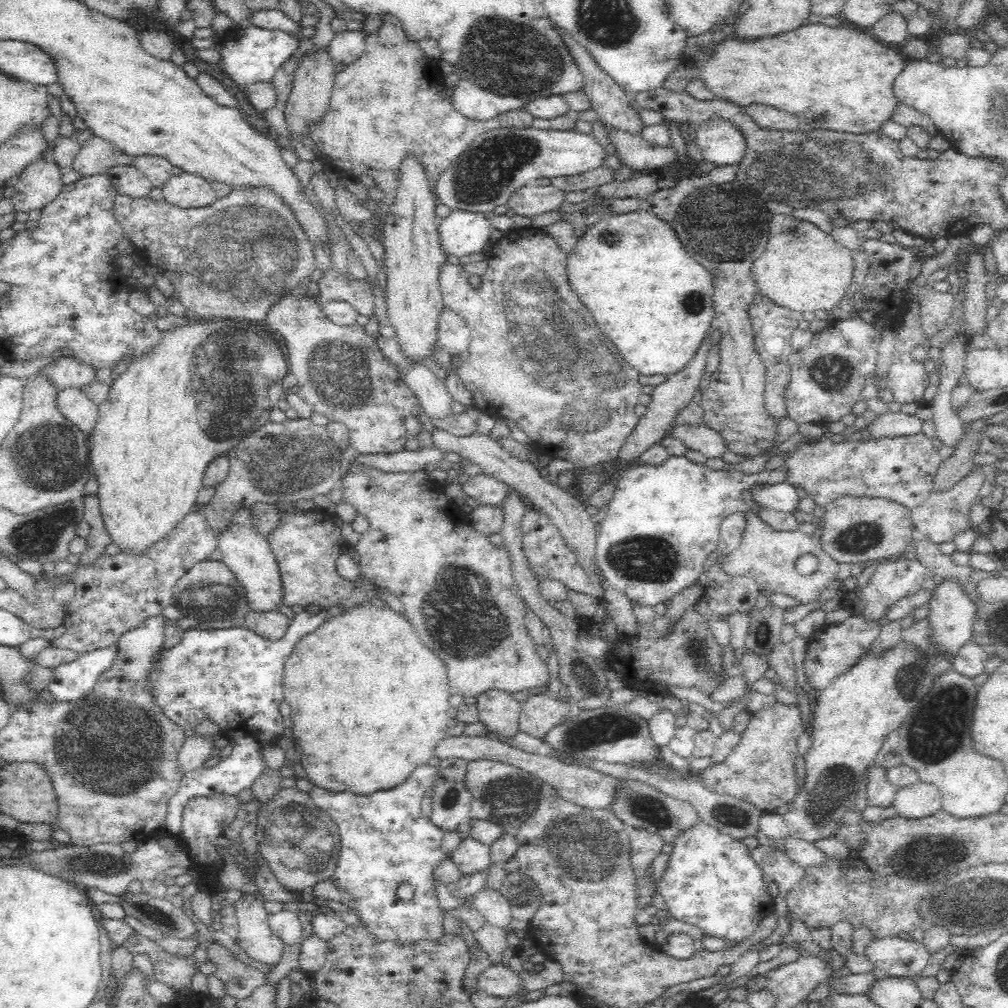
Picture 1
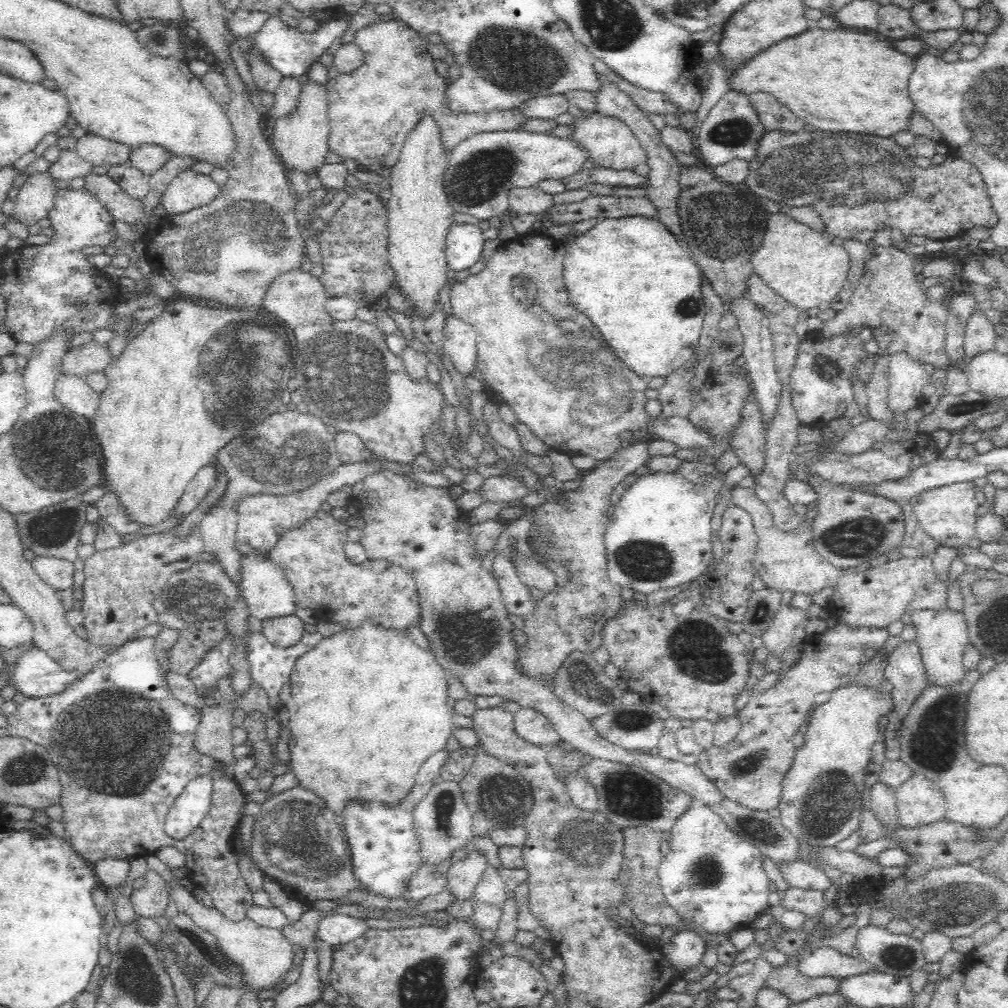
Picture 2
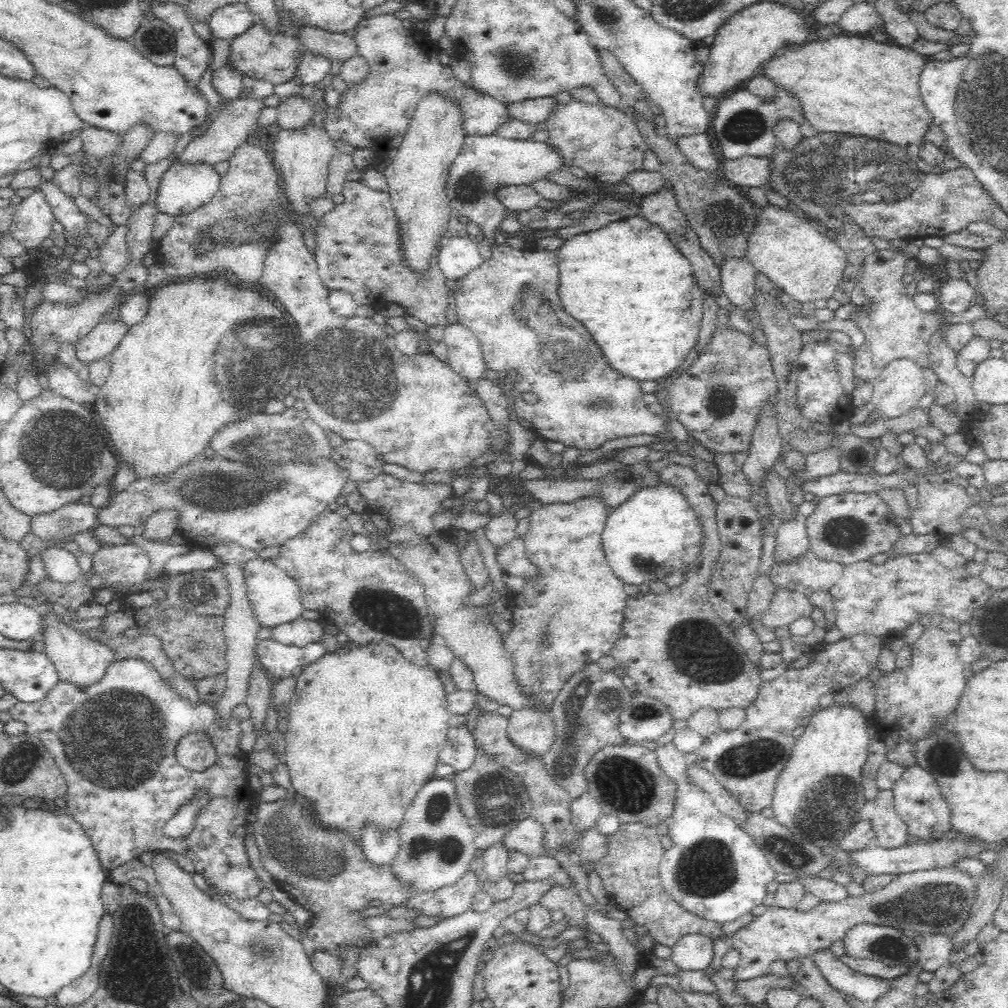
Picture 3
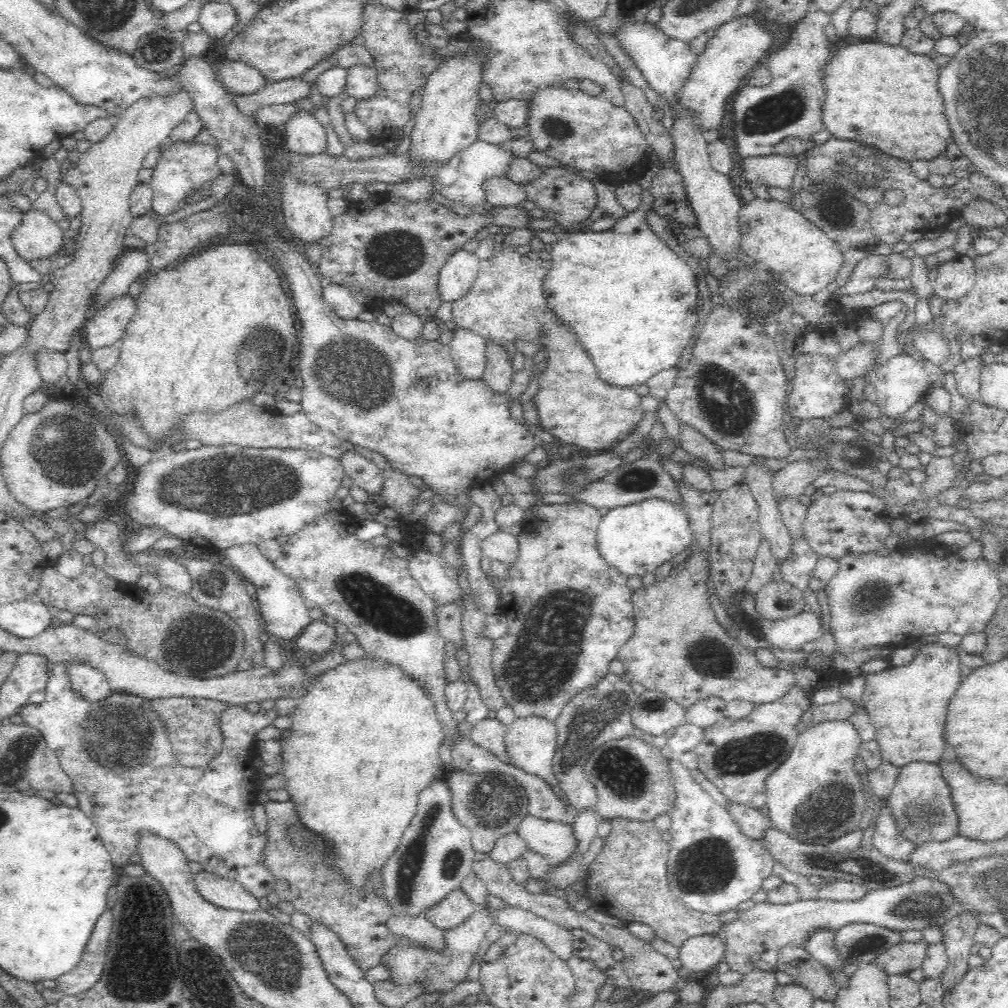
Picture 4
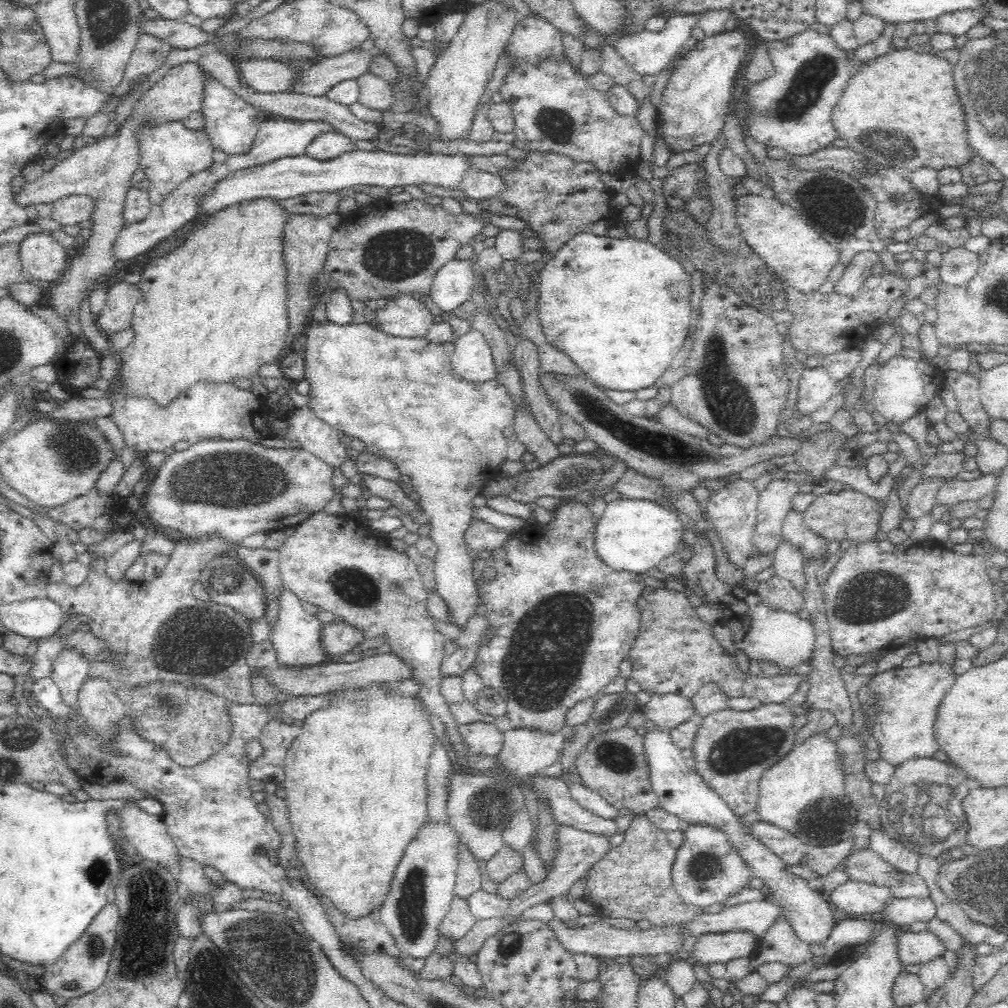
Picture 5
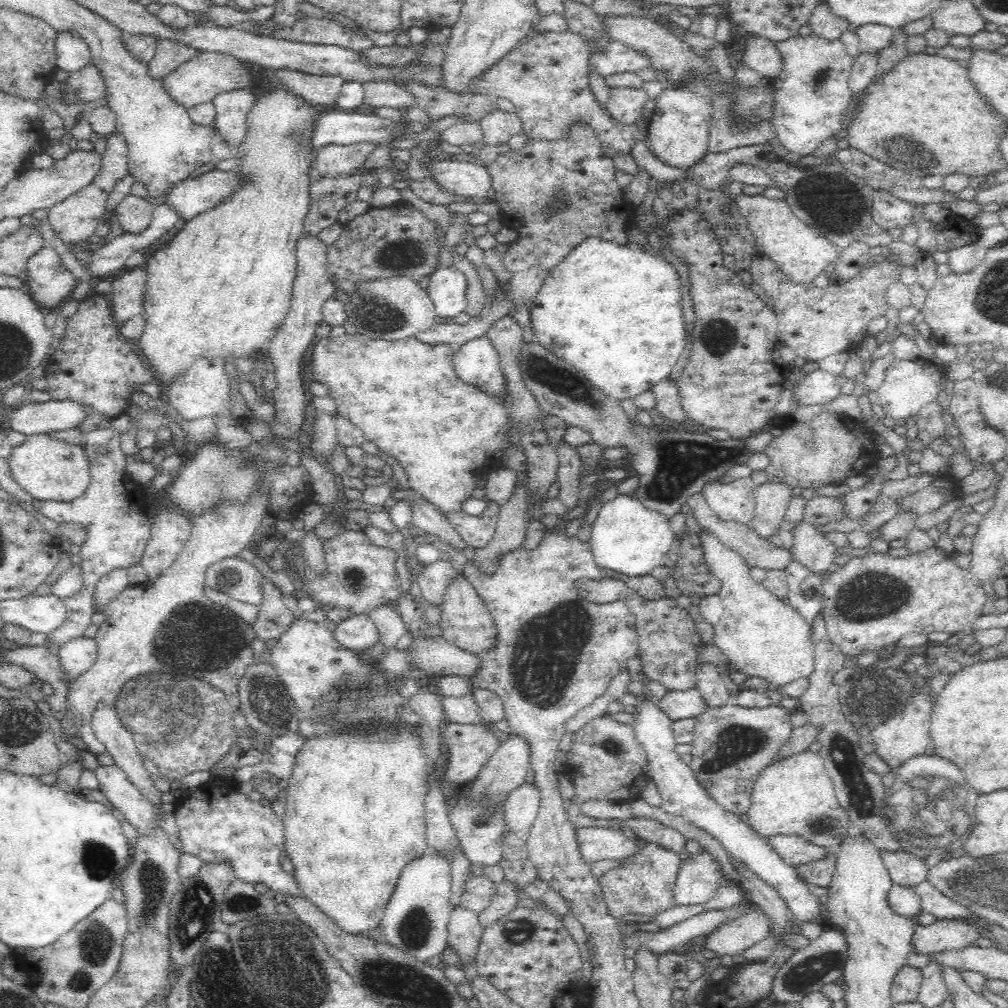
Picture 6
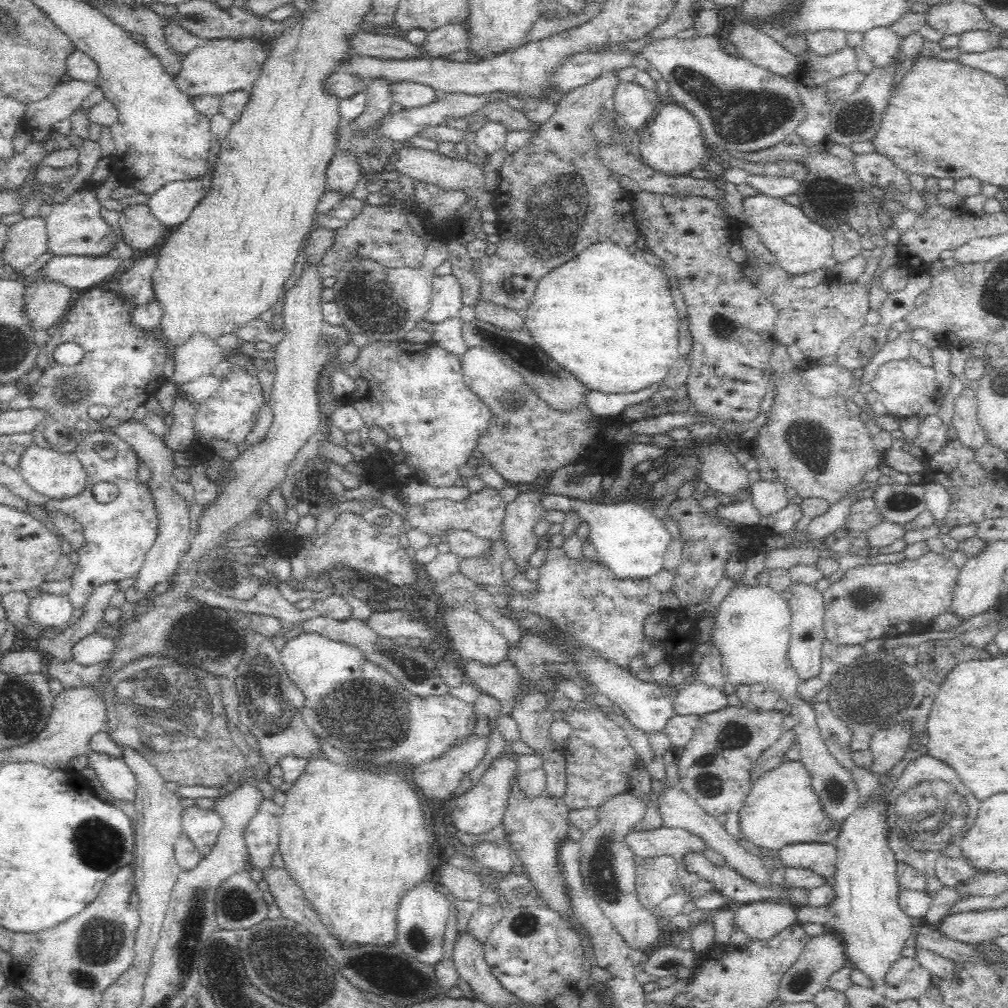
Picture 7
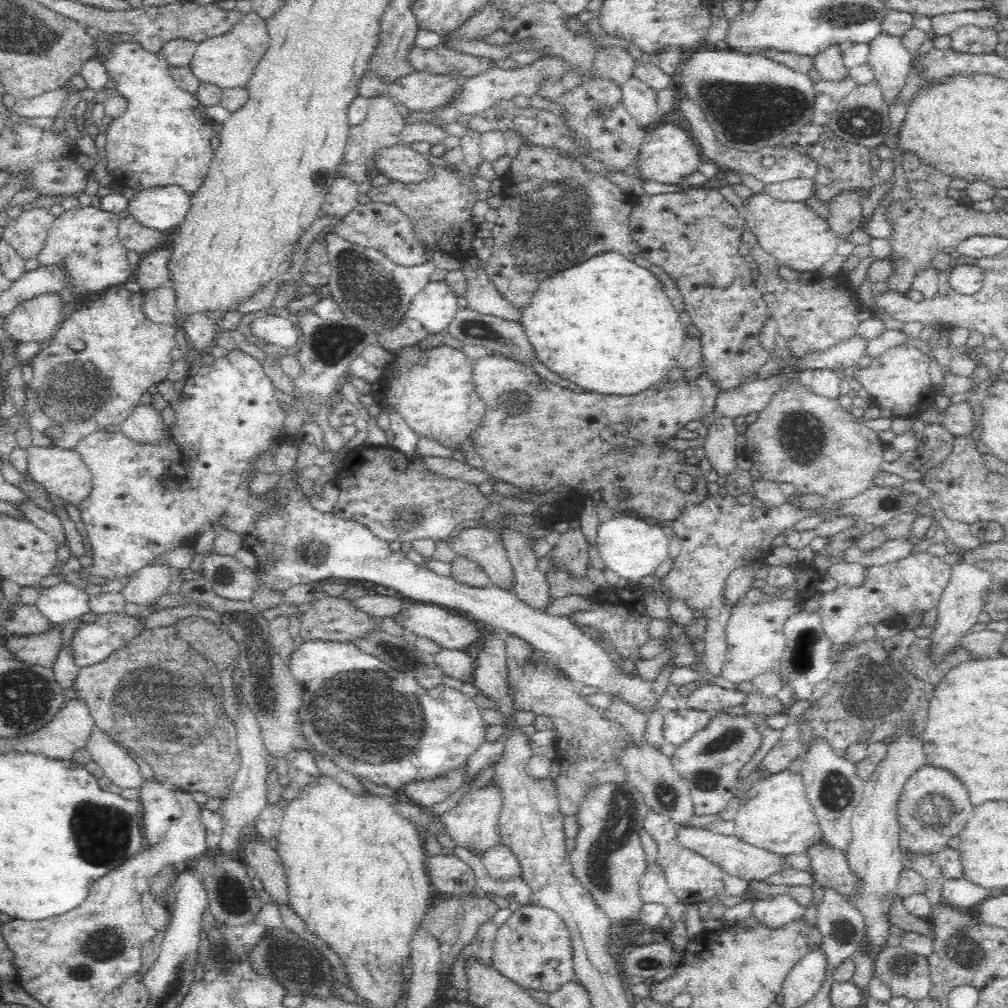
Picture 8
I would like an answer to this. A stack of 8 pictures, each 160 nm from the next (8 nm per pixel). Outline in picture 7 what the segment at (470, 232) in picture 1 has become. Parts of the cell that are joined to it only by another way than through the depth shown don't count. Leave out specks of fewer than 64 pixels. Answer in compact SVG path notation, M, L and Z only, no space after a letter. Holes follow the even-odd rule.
M437 272L434 276L428 310L424 312L422 320L436 327L444 320L459 318L463 306L458 279L450 272L447 274L440 272L440 276Z

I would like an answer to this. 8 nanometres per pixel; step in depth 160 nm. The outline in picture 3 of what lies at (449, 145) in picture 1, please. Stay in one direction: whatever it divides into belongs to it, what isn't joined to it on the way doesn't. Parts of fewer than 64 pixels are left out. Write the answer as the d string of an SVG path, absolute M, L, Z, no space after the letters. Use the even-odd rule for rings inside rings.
M382 13L363 17L354 30L353 39L358 45L358 54L368 61L370 72L364 82L350 86L348 91L342 94L340 111L327 110L323 128L326 128L334 143L343 140L354 149L372 149L375 151L376 157L391 154L403 141L404 133L409 127L420 98L424 98L428 91L440 91L459 102L463 109L464 131L468 135L490 136L494 134L500 124L509 118L506 104L499 102L484 91L472 89L472 85L458 81L449 65L443 65L438 61L439 50L434 44L430 46L430 50L428 50L428 46L418 46L420 42L414 36L416 32L402 15Z

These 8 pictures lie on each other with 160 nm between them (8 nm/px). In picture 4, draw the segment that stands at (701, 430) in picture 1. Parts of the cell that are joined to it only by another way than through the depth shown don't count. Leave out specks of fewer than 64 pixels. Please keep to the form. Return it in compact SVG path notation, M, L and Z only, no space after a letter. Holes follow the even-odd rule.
M515 228L503 240L503 249L497 251L492 258L479 261L479 272L468 295L452 304L452 323L455 328L465 329L483 336L485 340L495 340L499 344L515 343L517 340L530 342L544 347L548 356L548 366L540 374L539 389L531 400L538 411L540 426L550 433L562 445L574 445L586 450L610 450L623 434L636 429L645 414L640 405L641 396L634 388L618 388L605 384L597 378L596 370L588 354L582 350L576 336L570 330L564 330L550 313L544 297L544 277L549 269L549 261L540 259L537 255L522 255L514 250L515 246L529 243L532 238L529 228Z

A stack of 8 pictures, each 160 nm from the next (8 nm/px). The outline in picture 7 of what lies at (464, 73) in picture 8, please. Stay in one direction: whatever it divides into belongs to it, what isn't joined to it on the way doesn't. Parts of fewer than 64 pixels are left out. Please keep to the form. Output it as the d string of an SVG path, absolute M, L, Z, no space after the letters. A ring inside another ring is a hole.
M362 32L352 38L356 55L384 60L430 57L430 51L422 45L412 44L406 37Z

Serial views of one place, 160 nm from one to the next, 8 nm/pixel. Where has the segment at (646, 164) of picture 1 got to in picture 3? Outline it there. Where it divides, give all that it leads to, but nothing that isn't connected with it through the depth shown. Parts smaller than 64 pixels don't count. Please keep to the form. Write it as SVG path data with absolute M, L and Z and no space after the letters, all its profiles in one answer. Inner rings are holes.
M554 99L544 128L548 135L545 143L561 157L564 167L582 168L588 178L600 184L616 184L642 170L648 145L628 114L618 107L613 108L599 101L586 103L572 99L570 102L558 102Z

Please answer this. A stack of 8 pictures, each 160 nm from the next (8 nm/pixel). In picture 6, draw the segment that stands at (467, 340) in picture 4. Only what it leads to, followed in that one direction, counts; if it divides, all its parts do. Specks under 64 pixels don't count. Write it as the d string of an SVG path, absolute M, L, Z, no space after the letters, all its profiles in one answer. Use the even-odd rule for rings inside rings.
M487 336L466 342L460 347L455 352L453 366L459 381L505 404L508 380L501 367L498 351Z

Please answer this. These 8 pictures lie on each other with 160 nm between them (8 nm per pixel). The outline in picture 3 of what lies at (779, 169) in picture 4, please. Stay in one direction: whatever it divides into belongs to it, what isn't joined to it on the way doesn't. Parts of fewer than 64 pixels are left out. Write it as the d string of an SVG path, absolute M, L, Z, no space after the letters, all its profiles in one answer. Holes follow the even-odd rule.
M742 156L737 159L724 159L722 162L721 172L729 182L734 186L748 189L753 186L756 188L767 188L772 184L772 159L770 157L753 157L753 156Z

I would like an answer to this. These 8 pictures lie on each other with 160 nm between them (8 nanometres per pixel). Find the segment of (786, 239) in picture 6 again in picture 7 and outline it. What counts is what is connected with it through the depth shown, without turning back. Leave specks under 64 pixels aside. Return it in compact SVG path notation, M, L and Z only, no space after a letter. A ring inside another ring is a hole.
M762 193L742 198L744 221L752 227L766 245L766 248L776 256L778 264L790 276L807 274L823 268L833 256L833 236L828 228L812 221L800 208L788 204L782 198L774 198Z

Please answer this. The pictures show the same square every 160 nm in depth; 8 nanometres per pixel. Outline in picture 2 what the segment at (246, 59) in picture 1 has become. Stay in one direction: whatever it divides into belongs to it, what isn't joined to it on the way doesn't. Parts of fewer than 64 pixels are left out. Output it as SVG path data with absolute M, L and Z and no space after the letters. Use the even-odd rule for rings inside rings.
M342 14L340 18L328 20L321 24L320 30L316 32L298 32L295 28L288 26L280 17L269 16L262 28L254 34L249 44L258 45L266 59L280 71L285 77L300 78L304 76L304 72L308 72L316 62L320 62L320 56L328 50L335 47L332 42L336 38L340 38L352 24L352 14Z

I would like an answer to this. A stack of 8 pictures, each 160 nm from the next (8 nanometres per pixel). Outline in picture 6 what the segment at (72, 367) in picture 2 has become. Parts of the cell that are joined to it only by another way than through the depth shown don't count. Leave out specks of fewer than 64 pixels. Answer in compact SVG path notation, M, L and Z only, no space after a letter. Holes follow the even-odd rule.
M137 266L125 269L111 279L112 290L108 298L120 324L143 314L147 276L148 269Z

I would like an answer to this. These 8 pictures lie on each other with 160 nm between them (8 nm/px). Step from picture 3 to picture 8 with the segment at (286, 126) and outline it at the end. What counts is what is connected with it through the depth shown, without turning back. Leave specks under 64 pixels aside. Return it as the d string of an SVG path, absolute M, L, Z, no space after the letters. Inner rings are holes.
M336 174L334 184L330 186L328 194L325 194L324 200L320 205L317 218L344 218L350 214L358 204L356 197L358 196L358 185L354 184L348 178Z

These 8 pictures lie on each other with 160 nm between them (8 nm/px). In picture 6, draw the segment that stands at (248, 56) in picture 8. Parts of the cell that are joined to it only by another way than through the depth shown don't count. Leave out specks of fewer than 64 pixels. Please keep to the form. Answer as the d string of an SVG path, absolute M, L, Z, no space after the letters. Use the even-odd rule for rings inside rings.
M197 50L191 59L183 62L162 78L164 88L172 98L185 108L211 102L219 94L252 88L252 66L248 61L234 57L232 54L219 53L211 50Z

